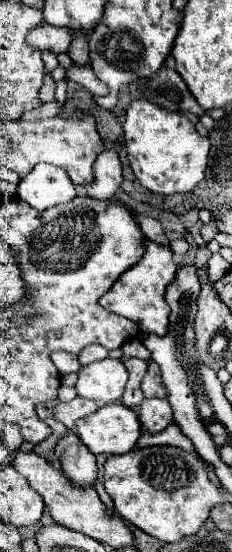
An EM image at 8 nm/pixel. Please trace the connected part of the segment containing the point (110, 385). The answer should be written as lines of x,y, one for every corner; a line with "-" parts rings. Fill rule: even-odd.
108,358
108,360
100,360
84,366
78,372
76,390
78,390
78,396
90,398
96,404
106,406
122,398
126,380
128,380
128,372
122,360

